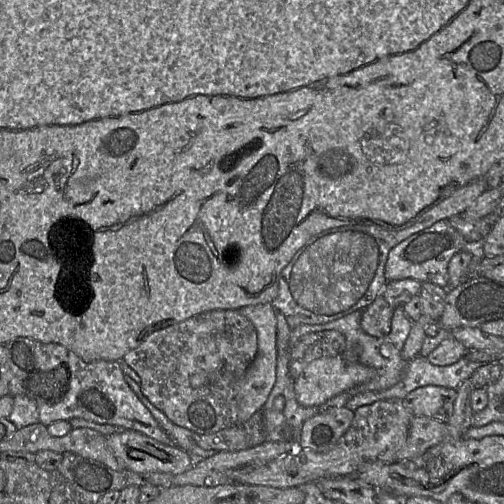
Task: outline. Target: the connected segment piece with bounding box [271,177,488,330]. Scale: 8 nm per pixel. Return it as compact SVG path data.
M474 179L456 189L450 196L425 212L414 224L403 229L390 229L379 224L353 224L332 228L316 236L302 250L298 251L279 276L278 295L271 302L276 311L281 312L290 327L303 324L321 324L341 318L371 304L387 283L385 264L390 250L409 236L432 226L442 219L461 215L468 205L488 188L486 179Z

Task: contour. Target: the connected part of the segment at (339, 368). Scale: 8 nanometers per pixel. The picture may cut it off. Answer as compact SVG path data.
M341 355L321 357L311 361L294 383L298 403L312 407L375 376L372 367L350 362Z

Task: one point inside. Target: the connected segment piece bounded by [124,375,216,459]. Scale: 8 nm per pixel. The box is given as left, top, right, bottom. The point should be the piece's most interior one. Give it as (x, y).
(182, 437)

